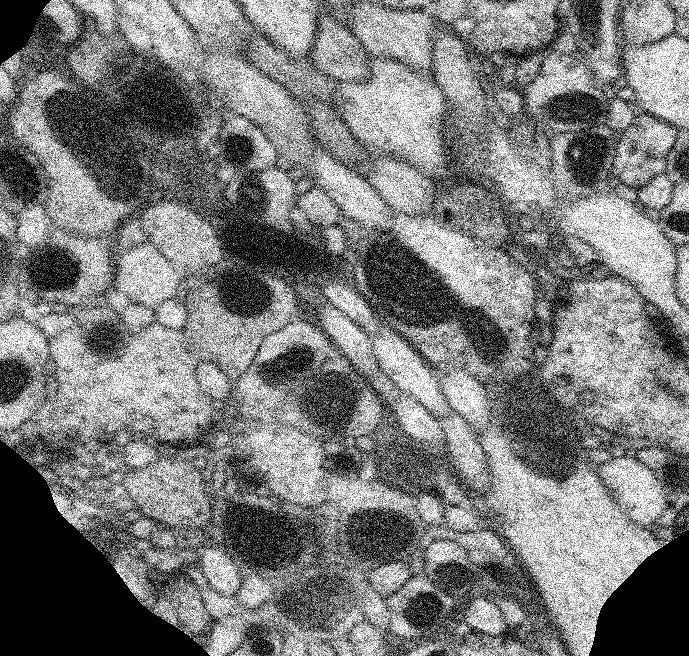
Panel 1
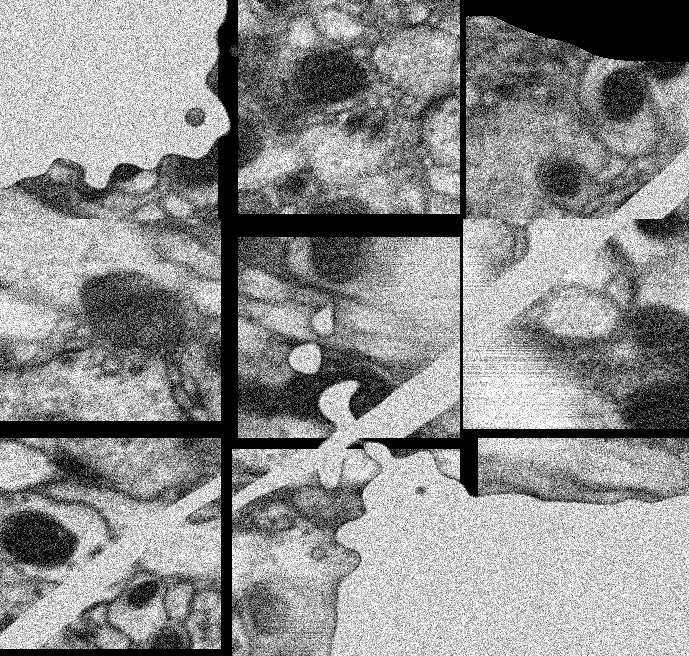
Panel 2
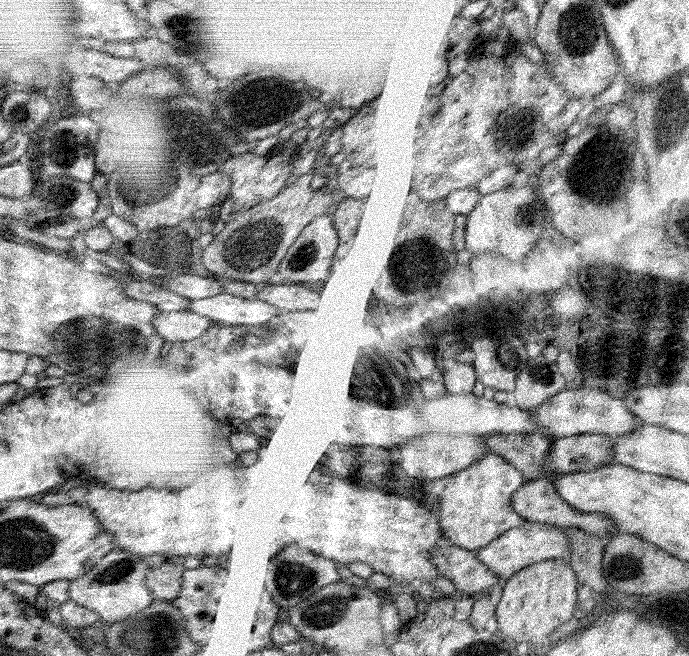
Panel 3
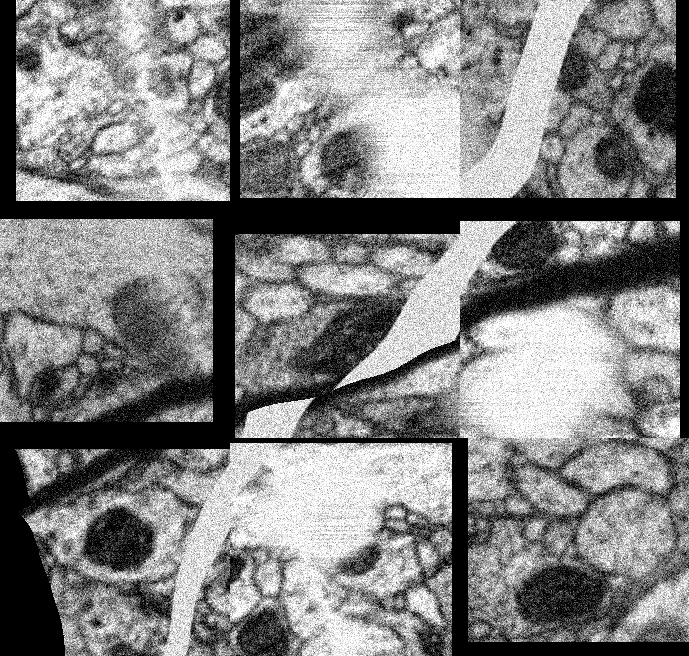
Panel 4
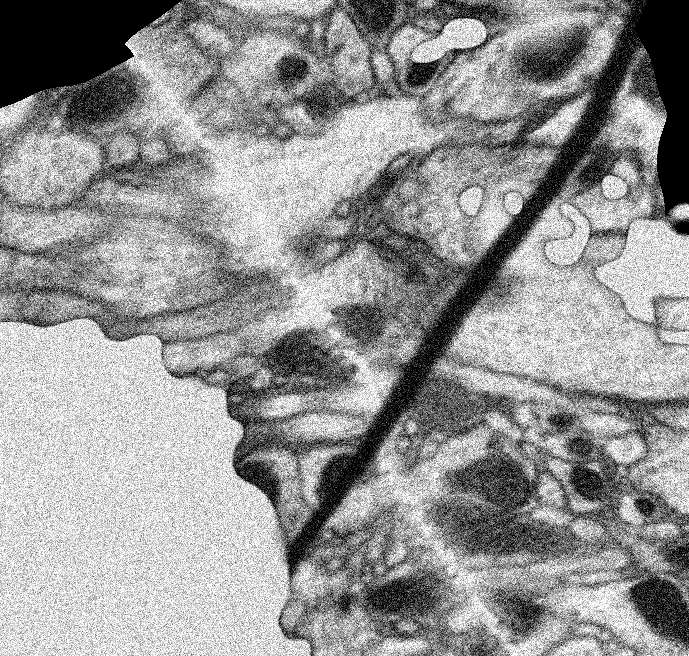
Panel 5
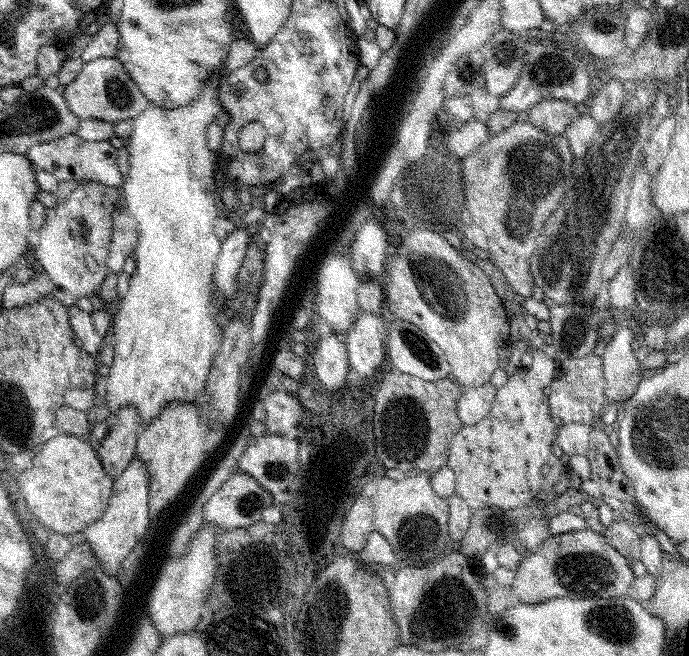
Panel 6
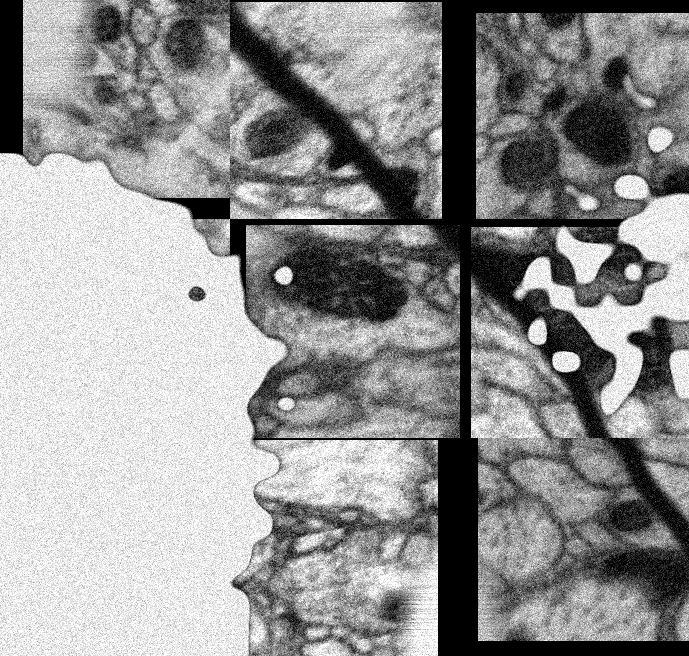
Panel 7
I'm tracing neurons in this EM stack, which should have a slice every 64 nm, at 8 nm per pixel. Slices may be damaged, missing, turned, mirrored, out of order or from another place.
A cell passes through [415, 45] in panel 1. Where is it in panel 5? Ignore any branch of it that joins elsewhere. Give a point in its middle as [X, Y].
[31, 230]

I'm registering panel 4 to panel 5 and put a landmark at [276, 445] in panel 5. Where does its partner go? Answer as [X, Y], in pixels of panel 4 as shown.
[484, 274]

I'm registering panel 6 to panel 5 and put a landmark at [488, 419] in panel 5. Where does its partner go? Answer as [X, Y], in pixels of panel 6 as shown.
[455, 151]

